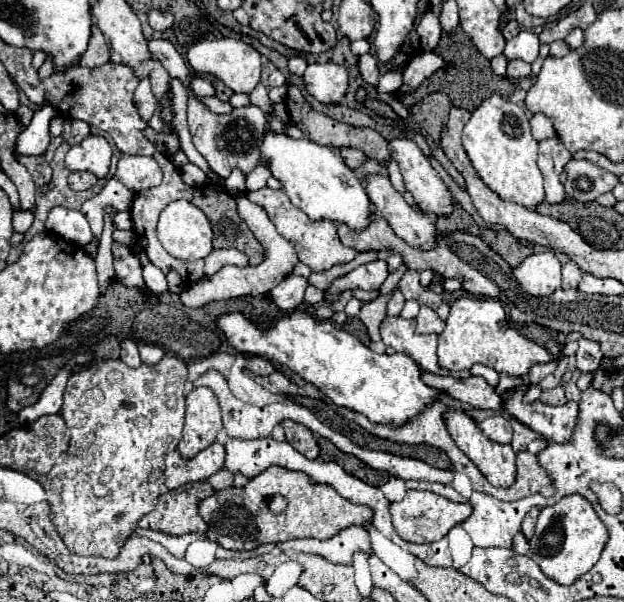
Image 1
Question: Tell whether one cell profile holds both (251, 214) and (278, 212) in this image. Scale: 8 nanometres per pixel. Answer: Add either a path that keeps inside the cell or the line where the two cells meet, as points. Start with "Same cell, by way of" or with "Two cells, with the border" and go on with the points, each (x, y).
Two cells, with the border (246, 194), (253, 203), (260, 205), (269, 214), (269, 219), (277, 228), (277, 231), (295, 248), (299, 261)

